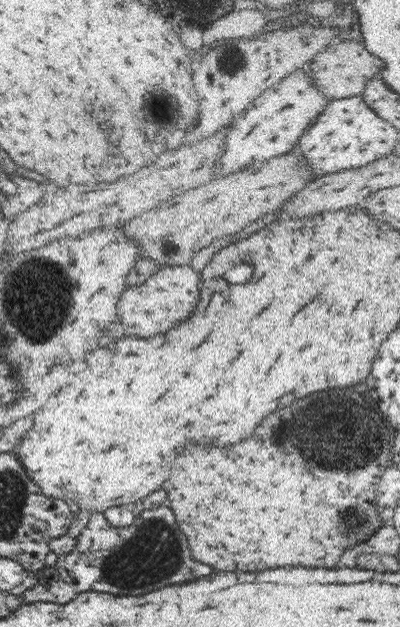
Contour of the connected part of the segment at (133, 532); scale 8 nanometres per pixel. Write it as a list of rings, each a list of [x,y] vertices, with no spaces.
[[[169,507],[155,511],[139,508],[135,521],[127,527],[111,525],[104,514],[95,512],[68,554],[52,560],[30,576],[29,583],[20,591],[23,604],[35,602],[65,605],[83,591],[105,591],[113,595],[145,595],[161,587],[193,581],[213,573],[211,567],[193,561],[187,539],[179,533],[177,521]]]

